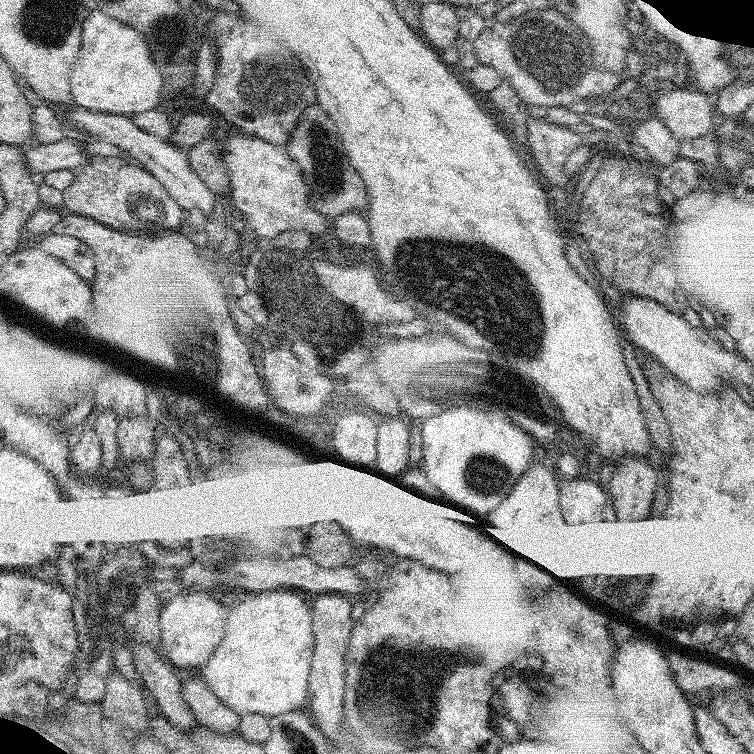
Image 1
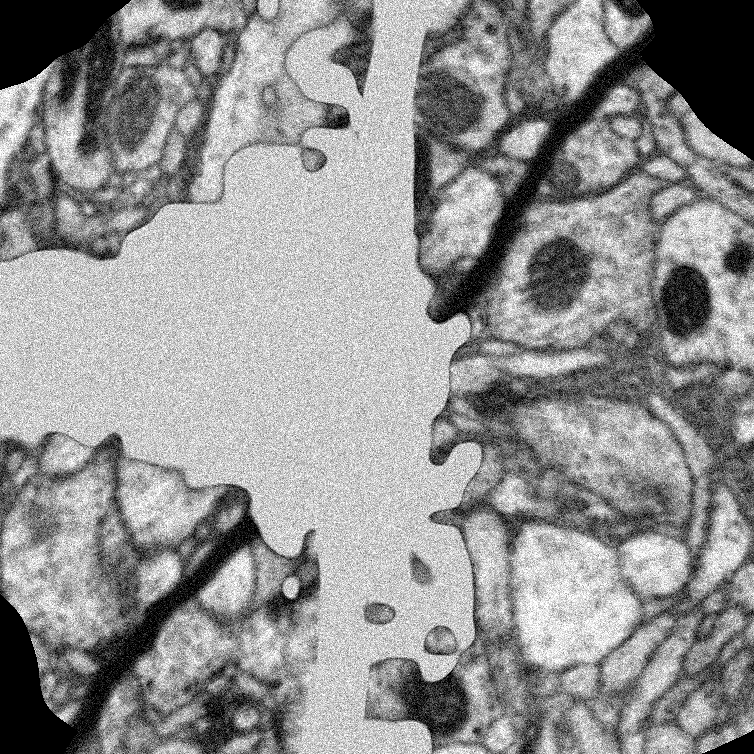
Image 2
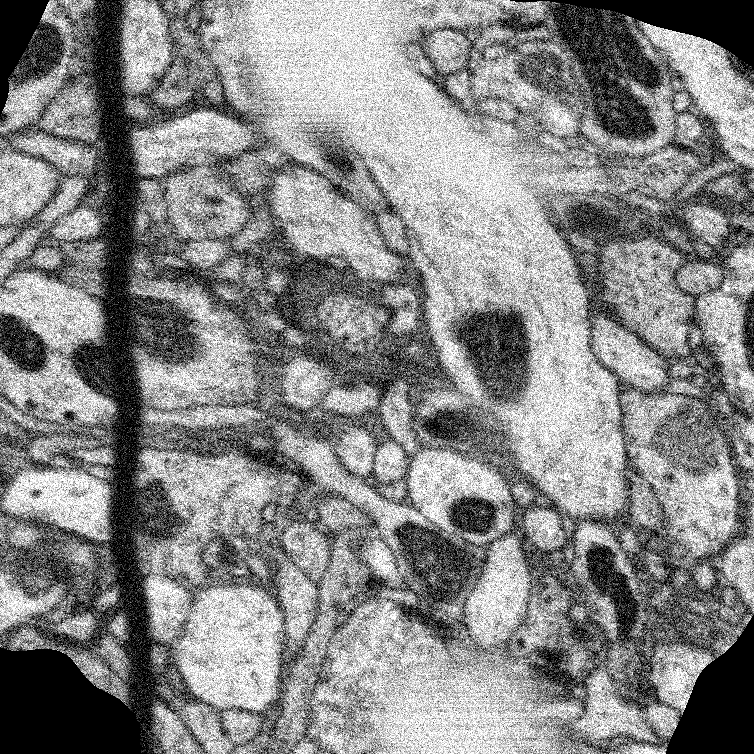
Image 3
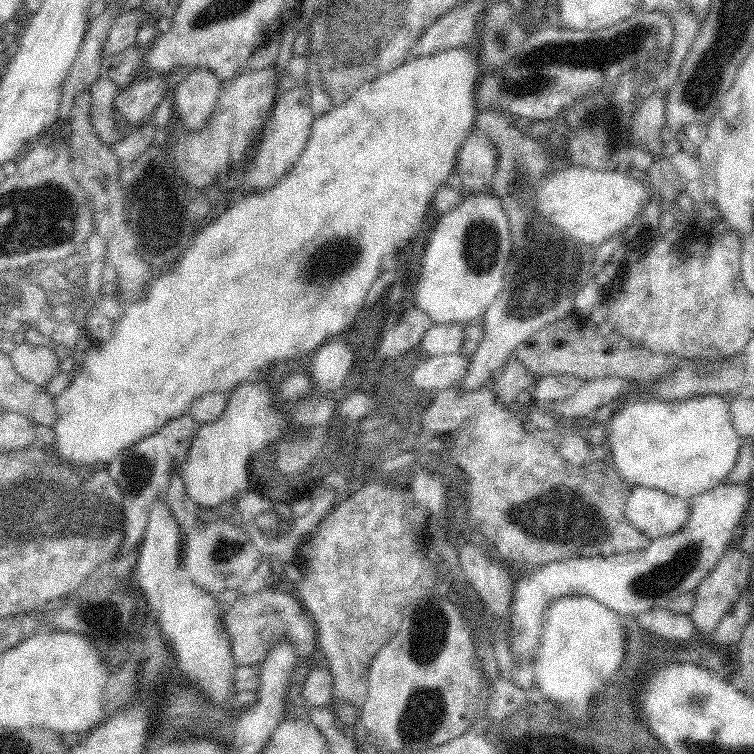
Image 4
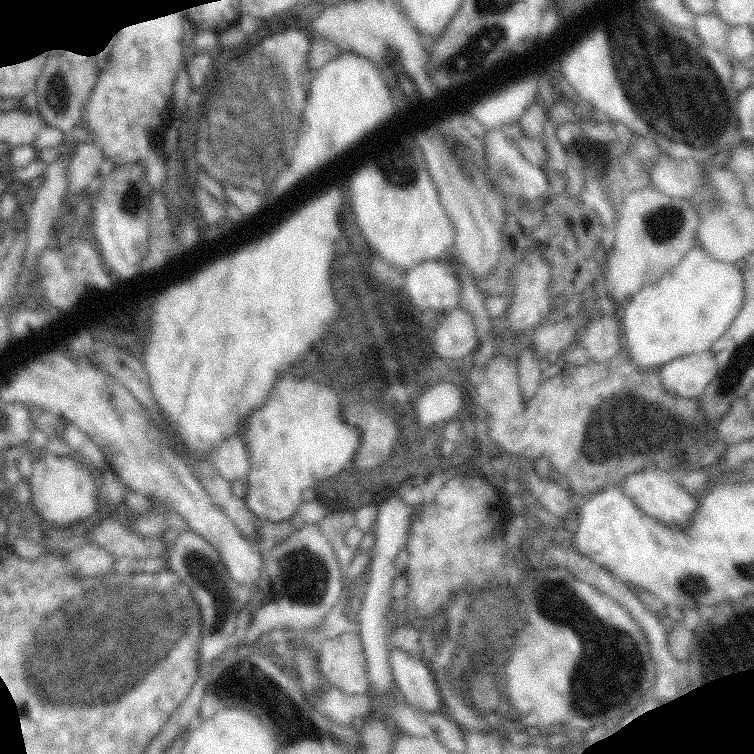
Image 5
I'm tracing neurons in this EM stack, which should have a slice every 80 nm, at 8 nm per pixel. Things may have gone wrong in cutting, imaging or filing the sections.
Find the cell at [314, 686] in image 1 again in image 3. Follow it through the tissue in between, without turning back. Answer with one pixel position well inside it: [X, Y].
[297, 595]

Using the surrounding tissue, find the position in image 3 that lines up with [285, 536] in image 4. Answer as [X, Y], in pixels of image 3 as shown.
[227, 275]

